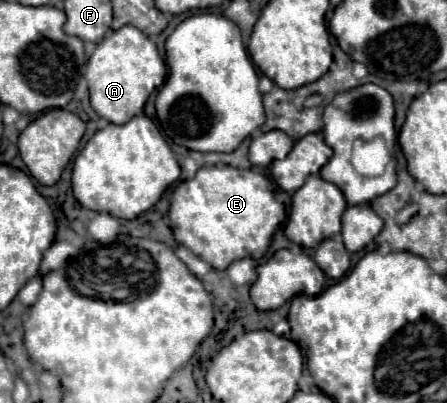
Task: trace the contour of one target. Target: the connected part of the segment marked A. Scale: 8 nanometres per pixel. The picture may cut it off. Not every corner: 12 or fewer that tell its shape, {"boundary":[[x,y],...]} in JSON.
{"boundary":[[134,26],[86,62],[90,106],[112,124],[142,112],[166,80],[156,44]]}

